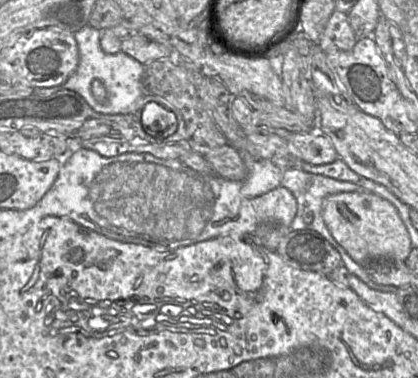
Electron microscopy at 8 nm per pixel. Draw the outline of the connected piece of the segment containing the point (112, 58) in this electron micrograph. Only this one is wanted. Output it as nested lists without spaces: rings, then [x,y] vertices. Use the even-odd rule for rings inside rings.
[[[89,24],[74,33],[78,45],[79,63],[75,72],[68,80],[50,88],[34,88],[39,96],[49,96],[62,89],[67,89],[79,94],[87,104],[97,113],[105,115],[125,115],[134,113],[140,108],[143,98],[143,87],[141,83],[143,64],[130,57],[123,51],[116,54],[105,53],[100,46],[100,31]],[[94,79],[100,80],[108,93],[106,102],[98,102],[91,92],[91,83]]]

